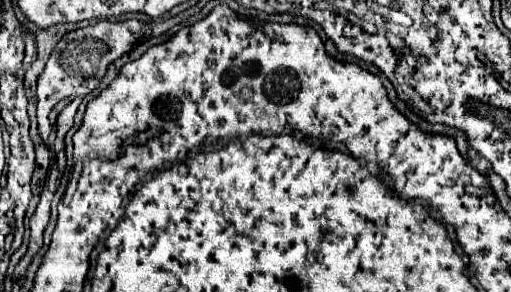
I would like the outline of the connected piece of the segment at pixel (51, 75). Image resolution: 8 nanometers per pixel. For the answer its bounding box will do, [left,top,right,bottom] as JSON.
[28,21,148,253]

